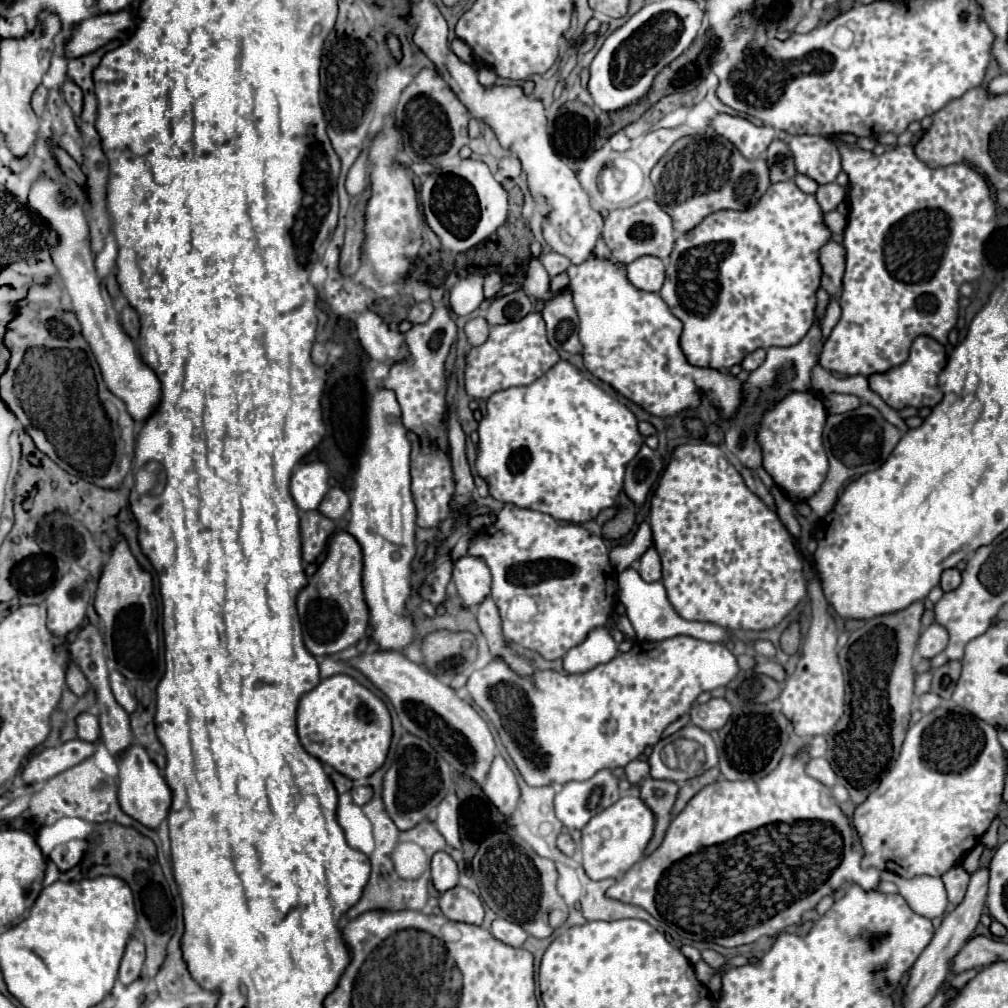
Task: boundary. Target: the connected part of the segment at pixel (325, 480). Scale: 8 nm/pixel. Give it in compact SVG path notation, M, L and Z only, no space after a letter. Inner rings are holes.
M309 462L291 476L291 496L299 510L315 510L329 490L329 470L325 462Z

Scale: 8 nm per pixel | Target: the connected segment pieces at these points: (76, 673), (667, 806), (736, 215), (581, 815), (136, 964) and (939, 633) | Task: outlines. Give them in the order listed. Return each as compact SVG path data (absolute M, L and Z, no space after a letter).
M69 664L67 666L67 672L65 672L65 678L67 678L67 686L71 692L75 692L77 696L83 696L83 692L87 692L89 684L87 684L87 678L83 676L83 672L79 670L77 664Z
M647 778L641 782L641 798L657 816L655 834L645 848L645 856L653 854L657 850L657 846L663 842L665 830L671 822L671 808L673 808L673 802L677 798L677 792L679 792L679 786L675 782L669 782L669 780Z
M793 180L775 182L767 188L767 192L759 198L759 202L747 210L719 210L703 218L693 230L681 234L675 240L669 264L667 264L667 278L663 288L659 290L659 296L665 300L665 304L671 308L671 312L683 322L683 334L681 334L681 350L687 356L687 360L695 366L703 368L715 368L715 370L727 370L735 364L741 364L743 358L757 348L771 348L771 346L791 346L797 344L813 326L815 322L815 302L817 302L817 288L821 284L821 262L819 262L819 250L831 240L831 230L827 228L823 220L823 210L815 198L815 194L805 194L797 188Z
M597 772L585 782L567 782L563 790L555 796L555 814L569 830L581 830L587 820L611 804L619 796L619 780L609 772Z
M133 936L133 938L127 942L125 956L123 956L123 960L121 960L119 980L121 980L123 984L131 984L133 980L137 980L139 974L141 974L143 962L145 962L145 944L143 944L137 936Z
M935 622L921 632L919 642L917 642L917 652L921 658L931 660L939 652L943 652L945 646L947 646L947 630Z

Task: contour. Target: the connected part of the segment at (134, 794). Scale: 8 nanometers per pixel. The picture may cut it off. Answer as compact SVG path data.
M131 744L125 752L121 752L117 758L119 766L119 804L123 812L145 824L147 828L157 828L161 820L167 818L167 812L171 808L171 790L167 788L167 782L159 774L155 762L147 754L147 750L139 744Z

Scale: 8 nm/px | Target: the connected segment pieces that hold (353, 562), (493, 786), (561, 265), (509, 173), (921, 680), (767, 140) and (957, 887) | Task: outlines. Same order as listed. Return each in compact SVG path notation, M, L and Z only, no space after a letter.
M337 532L327 548L325 560L297 596L297 610L303 624L305 646L313 656L341 652L357 644L369 628L369 608L361 584L363 552L349 532Z
M501 754L495 756L481 788L501 814L505 814L505 816L513 814L513 810L517 808L517 802L519 802L519 786L517 786L515 774L507 766L507 762L501 758Z
M547 252L547 254L541 258L541 264L543 264L545 270L549 272L549 276L557 276L557 274L565 272L565 270L571 266L571 262L569 262L565 256L557 254L557 252Z
M507 158L507 160L501 164L501 172L503 172L503 176L507 176L507 178L519 178L519 174L521 174L521 164L519 164L519 160L517 160L517 158Z
M931 670L917 676L917 680L915 680L915 696L921 696L921 694L925 694L925 692L929 690L929 686L931 686L931 676L933 676Z
M717 114L711 120L711 126L717 134L731 140L743 156L749 160L765 156L769 144L775 140L775 128L771 126L755 126L747 118L741 116L729 116L729 114Z
M957 864L955 868L951 868L947 874L941 876L943 884L945 884L945 890L947 890L947 896L949 896L949 902L953 906L959 906L965 892L967 892L967 884L969 884L969 874L963 870L961 864Z

